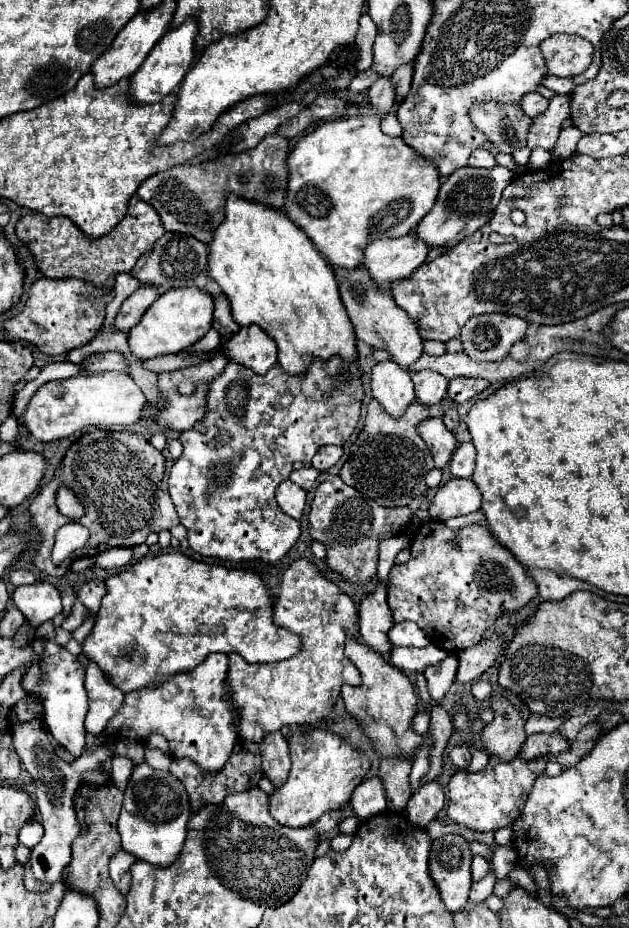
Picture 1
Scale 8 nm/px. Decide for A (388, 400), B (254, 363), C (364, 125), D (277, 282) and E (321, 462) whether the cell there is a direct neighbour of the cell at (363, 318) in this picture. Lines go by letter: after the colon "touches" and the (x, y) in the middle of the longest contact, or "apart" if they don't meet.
A: touches (399, 364)
B: apart
C: touches (346, 268)
D: touches (345, 306)
E: apart

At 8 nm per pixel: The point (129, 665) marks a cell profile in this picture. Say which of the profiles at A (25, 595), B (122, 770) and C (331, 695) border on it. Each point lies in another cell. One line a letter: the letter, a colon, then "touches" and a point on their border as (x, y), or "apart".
A: apart
B: apart
C: touches (275, 626)

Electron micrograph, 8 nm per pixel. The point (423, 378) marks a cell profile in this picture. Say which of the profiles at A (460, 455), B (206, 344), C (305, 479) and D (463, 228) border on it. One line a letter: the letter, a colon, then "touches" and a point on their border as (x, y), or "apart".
A: apart
B: apart
C: apart
D: apart

